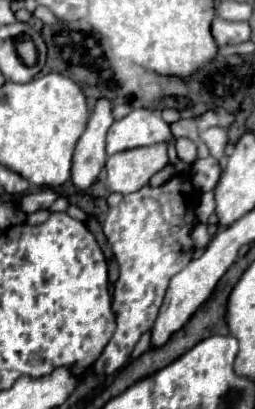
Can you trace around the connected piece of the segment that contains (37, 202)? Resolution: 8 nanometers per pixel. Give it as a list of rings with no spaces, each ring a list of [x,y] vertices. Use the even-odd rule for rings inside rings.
[[[42,188],[34,194],[26,194],[18,200],[18,206],[20,210],[24,210],[26,214],[32,214],[36,210],[42,210],[42,208],[50,208],[52,202],[58,198],[58,194],[52,190],[52,188]]]

